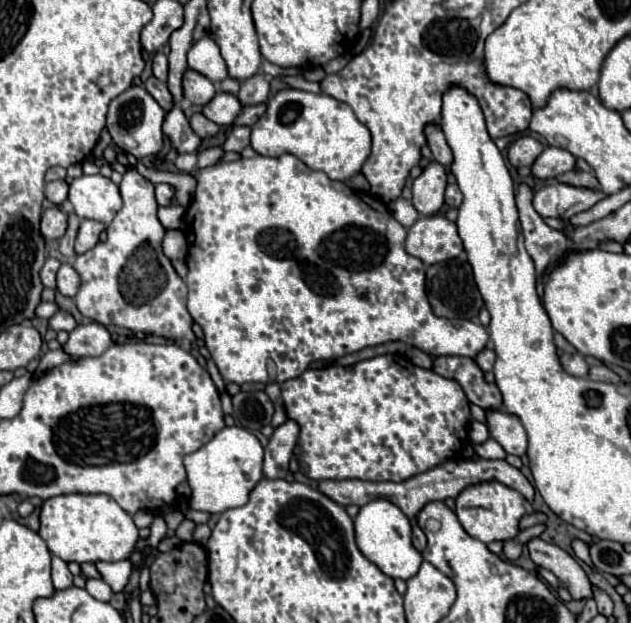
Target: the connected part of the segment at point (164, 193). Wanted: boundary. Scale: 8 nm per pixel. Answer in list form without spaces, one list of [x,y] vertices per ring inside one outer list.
[[[156,184],[156,200],[160,206],[170,206],[174,198],[174,188],[170,184]]]

